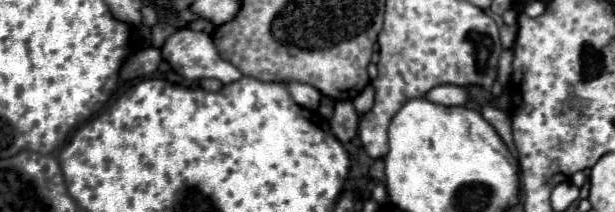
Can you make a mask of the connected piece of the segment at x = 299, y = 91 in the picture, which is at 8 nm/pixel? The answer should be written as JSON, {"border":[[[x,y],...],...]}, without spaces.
{"border":[[[287,82],[287,90],[293,96],[293,100],[307,108],[307,110],[317,110],[319,102],[321,102],[321,92],[315,90],[309,84],[299,84],[299,82]]]}

